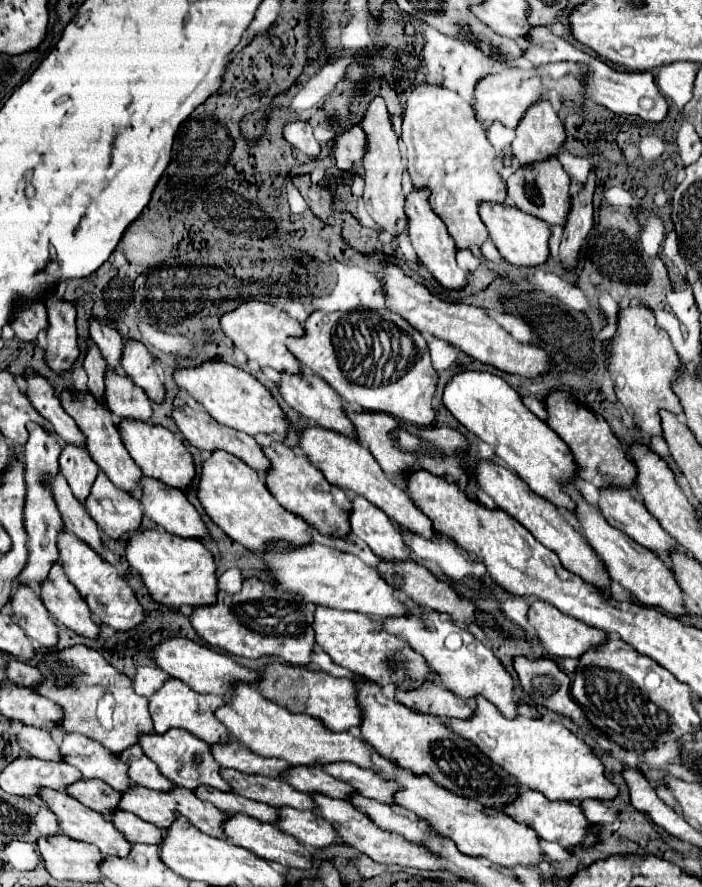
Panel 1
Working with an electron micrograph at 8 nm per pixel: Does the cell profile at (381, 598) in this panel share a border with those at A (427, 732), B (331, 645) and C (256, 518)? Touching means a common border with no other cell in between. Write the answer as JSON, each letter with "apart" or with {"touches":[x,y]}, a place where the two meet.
{"A":"apart","B":{"touches":[348,610]},"C":{"touches":[287,544]}}

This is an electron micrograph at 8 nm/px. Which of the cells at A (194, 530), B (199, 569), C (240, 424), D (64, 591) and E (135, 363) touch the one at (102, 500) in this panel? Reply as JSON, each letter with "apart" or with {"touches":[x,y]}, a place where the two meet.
{"A":{"touches":[141,506]},"B":{"touches":[131,534]},"C":"apart","D":"apart","E":"apart"}

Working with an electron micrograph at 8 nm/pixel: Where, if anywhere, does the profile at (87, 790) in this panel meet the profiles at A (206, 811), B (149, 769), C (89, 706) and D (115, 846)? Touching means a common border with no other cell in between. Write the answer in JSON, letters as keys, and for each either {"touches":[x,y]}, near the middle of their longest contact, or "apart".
{"A":{"touches":[119,800]},"B":"apart","C":"apart","D":{"touches":[87,806]}}

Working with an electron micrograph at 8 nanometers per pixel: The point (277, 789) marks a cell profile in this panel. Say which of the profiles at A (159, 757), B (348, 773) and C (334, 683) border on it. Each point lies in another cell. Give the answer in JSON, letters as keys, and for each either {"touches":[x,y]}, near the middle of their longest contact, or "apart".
{"A":{"touches":[226,780]},"B":"apart","C":"apart"}

